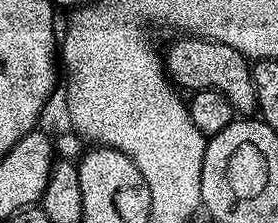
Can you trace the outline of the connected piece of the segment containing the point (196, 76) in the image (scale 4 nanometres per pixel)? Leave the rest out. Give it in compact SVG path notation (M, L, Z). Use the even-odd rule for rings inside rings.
M179 36L176 39L176 42L168 48L167 54L165 50L167 73L176 87L184 86L187 92L216 90L234 104L240 115L251 116L256 113L259 97L251 75L252 63L240 50L208 38Z

